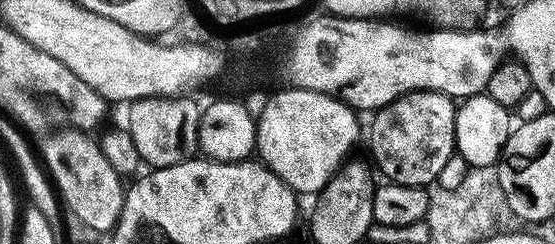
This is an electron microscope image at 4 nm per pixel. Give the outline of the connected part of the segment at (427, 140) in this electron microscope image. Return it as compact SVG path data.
M421 89L414 93L407 93L397 98L374 114L371 121L371 157L375 160L374 168L384 173L388 182L397 185L430 186L438 182L441 167L454 153L455 148L455 110L456 102L444 93L434 93L428 89Z

